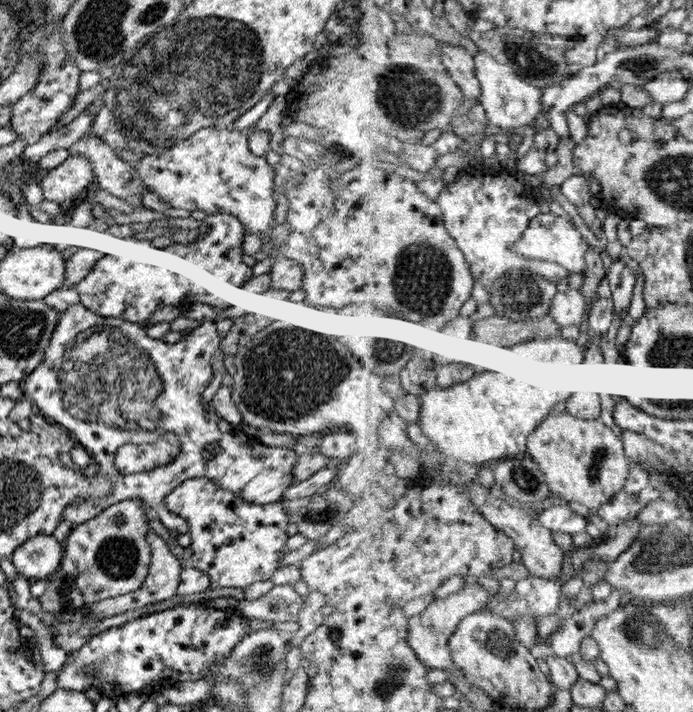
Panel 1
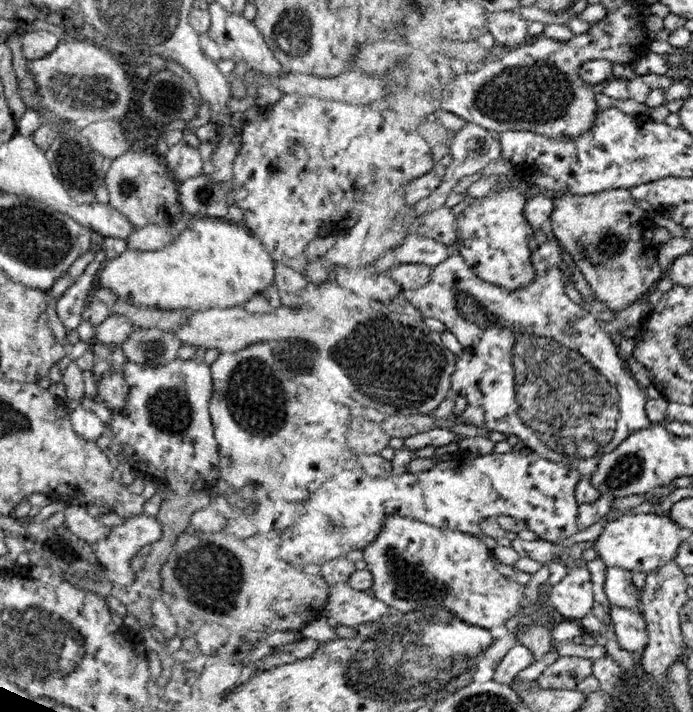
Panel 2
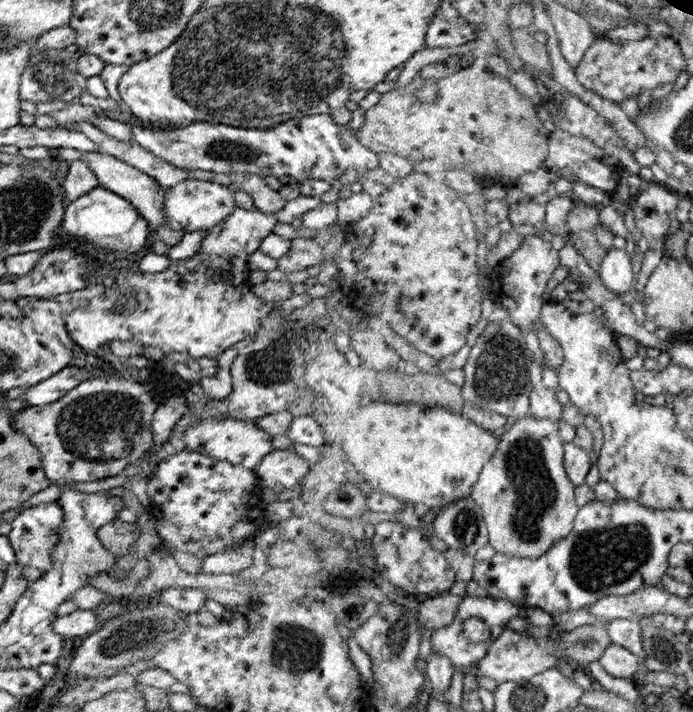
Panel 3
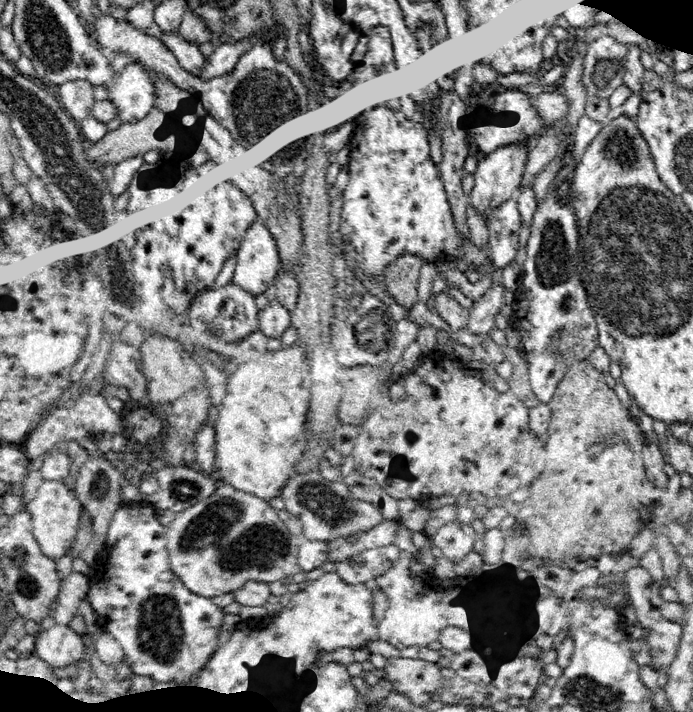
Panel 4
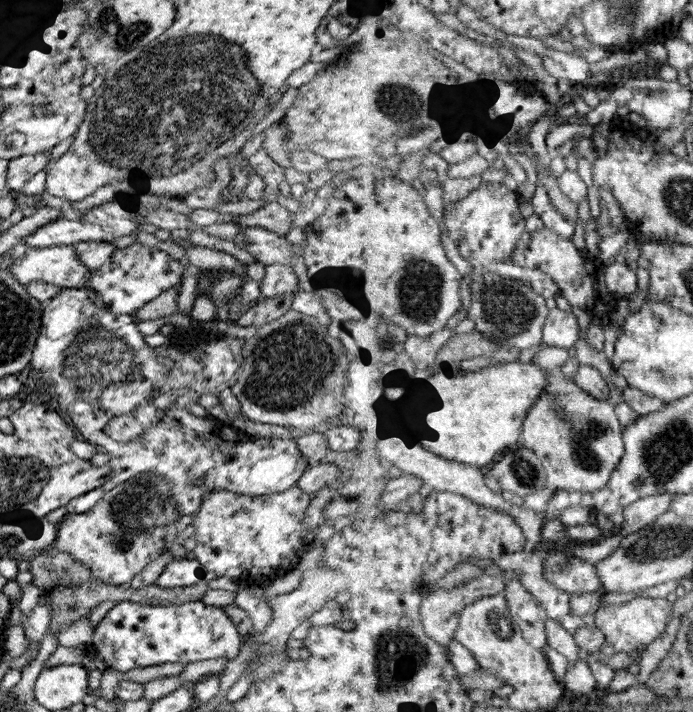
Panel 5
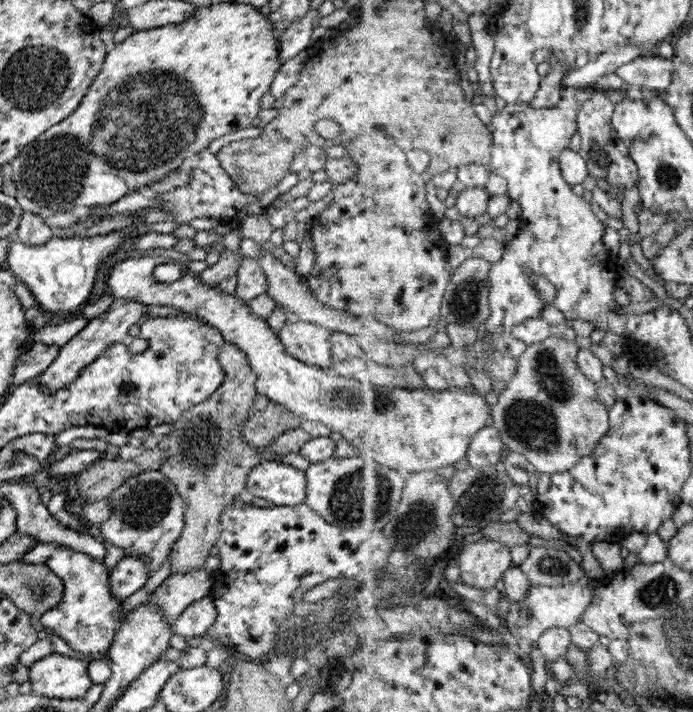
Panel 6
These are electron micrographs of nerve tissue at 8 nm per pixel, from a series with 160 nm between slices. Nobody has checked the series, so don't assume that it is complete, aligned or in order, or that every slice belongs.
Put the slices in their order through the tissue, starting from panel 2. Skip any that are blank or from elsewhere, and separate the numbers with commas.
2, 1, 5, 3, 4, 6

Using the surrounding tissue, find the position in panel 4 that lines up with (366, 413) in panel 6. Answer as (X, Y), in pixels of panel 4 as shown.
(292, 369)

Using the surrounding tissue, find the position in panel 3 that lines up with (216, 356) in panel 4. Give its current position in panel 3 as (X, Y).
(330, 492)

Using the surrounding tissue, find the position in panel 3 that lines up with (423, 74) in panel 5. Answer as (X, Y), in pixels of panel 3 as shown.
(517, 119)

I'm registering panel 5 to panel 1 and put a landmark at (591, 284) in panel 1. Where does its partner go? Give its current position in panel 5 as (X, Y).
(588, 296)

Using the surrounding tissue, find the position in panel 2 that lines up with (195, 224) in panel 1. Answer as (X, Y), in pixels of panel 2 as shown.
(454, 522)

